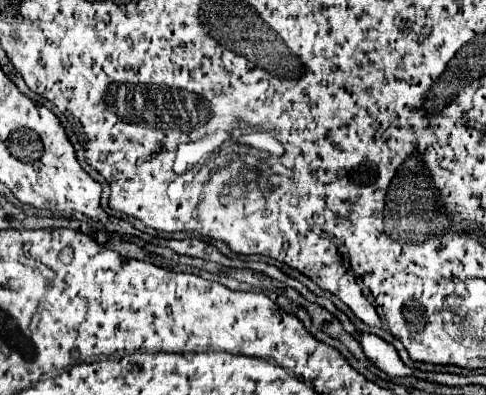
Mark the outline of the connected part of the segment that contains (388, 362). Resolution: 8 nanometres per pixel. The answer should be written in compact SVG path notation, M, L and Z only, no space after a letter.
M350 333L356 337L356 341L362 345L362 351L370 363L374 363L378 369L388 373L390 377L416 377L420 379L422 371L406 367L398 355L396 347L386 343L382 337L372 333Z

